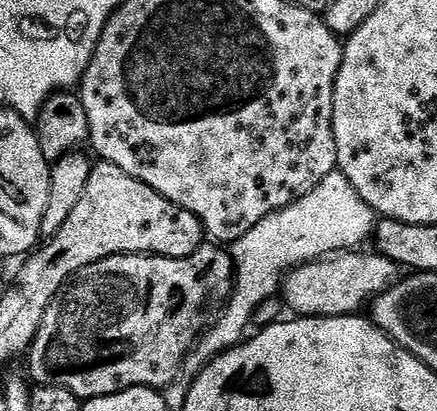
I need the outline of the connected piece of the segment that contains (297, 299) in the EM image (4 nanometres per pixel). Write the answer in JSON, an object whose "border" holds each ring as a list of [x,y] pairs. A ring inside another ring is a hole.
{"border":[[[346,250],[338,254],[330,254],[326,258],[319,258],[313,262],[307,262],[301,266],[295,266],[293,270],[288,271],[283,283],[282,283],[282,299],[285,307],[289,311],[293,310],[291,313],[296,316],[303,316],[306,318],[339,318],[341,316],[352,316],[360,310],[369,305],[369,302],[373,298],[377,298],[378,295],[384,293],[384,291],[389,290],[392,287],[393,282],[397,281],[398,278],[398,267],[395,262],[392,262],[385,254],[379,252],[371,252],[372,254],[360,254],[364,252],[357,252],[356,250]]]}

